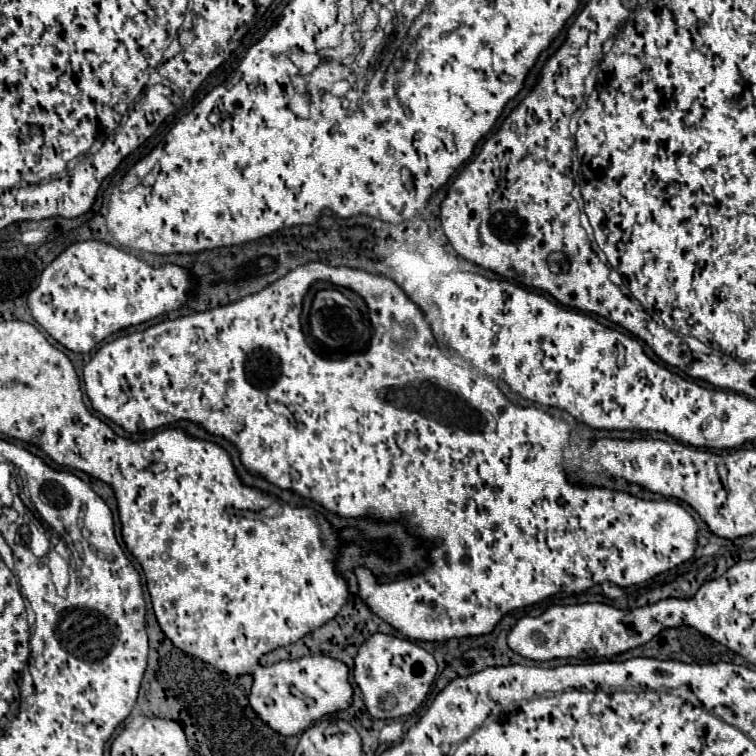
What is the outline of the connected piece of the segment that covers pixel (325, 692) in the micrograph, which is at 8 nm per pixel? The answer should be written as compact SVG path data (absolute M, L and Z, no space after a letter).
M319 654L263 666L257 674L253 674L249 704L253 712L275 732L295 736L321 716L345 710L351 704L351 696L353 688L349 684L349 668L335 658Z

